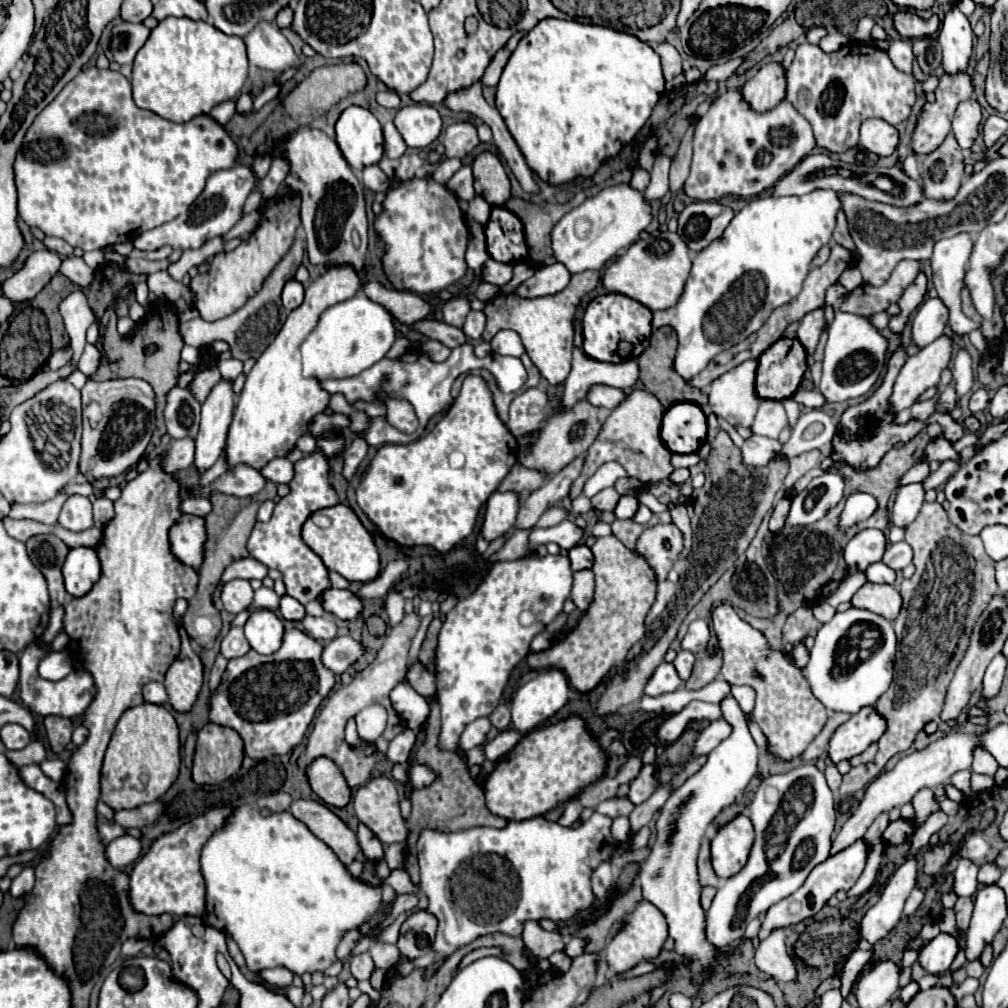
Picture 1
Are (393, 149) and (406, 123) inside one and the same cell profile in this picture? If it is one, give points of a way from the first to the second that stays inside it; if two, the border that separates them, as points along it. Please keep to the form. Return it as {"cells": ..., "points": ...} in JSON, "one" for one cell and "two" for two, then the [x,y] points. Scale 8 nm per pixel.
{"cells":"two","points":[[393,119],[393,124],[395,124],[399,134],[403,137],[409,151]]}

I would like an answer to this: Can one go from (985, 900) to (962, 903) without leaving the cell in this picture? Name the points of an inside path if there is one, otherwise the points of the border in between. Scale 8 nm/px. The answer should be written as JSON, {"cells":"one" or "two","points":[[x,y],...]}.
{"cells":"two","points":[[964,932],[967,931],[967,928],[969,927],[973,915],[974,900]]}

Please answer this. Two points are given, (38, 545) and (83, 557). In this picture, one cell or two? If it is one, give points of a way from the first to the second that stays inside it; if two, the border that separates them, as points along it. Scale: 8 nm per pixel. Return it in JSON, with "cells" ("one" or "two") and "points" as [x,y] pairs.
{"cells":"two","points":[[69,597],[64,585],[62,567],[65,563],[67,554],[70,552],[70,549]]}

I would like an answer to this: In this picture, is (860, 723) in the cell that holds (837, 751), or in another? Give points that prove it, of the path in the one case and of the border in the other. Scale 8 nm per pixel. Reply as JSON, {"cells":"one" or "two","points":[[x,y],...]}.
{"cells":"one","points":[[857,732]]}

